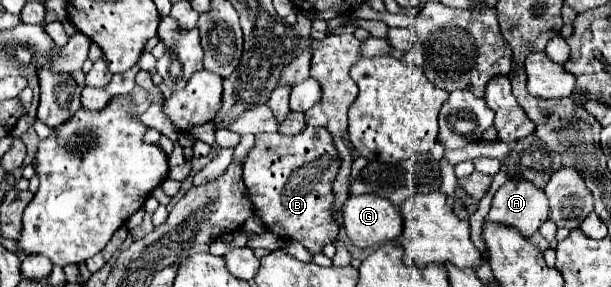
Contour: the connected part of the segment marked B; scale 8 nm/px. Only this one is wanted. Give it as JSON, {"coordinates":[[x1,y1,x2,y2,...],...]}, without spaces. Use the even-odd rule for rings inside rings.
{"coordinates":[[306,125,298,135,282,135,282,133,258,133,256,143,244,159,244,183,248,189,248,197,254,205,254,213,262,219,268,231,276,233,282,239,300,241,310,253,320,253,324,243,332,243,338,237,340,227,336,227,332,217,334,207,334,191,332,183,340,169,340,153,332,143,332,137,326,127,310,127]]}

